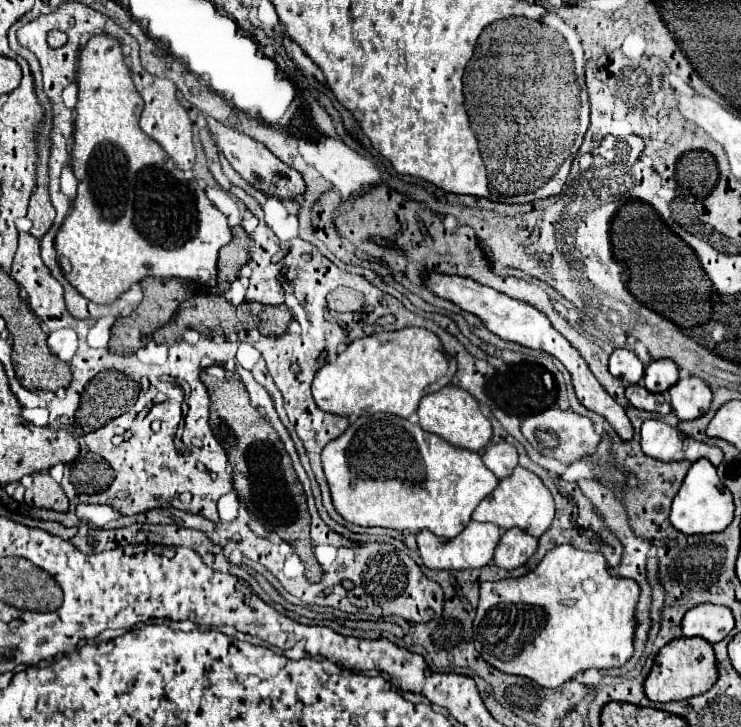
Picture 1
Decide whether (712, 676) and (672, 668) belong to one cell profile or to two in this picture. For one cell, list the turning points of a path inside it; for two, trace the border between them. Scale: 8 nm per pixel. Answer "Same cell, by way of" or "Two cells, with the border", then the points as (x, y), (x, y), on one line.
Same cell, by way of (692, 673)

